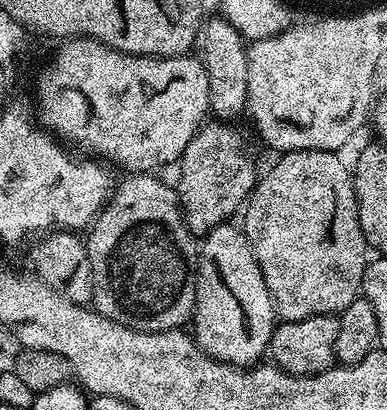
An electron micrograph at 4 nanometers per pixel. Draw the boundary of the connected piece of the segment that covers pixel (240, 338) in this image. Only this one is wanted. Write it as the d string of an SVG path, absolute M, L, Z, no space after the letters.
M233 223L216 225L211 232L204 234L199 245L197 262L197 307L191 318L191 336L197 346L216 361L238 367L252 367L266 356L269 340L273 338L275 328L275 310L273 300L267 291L263 271L255 259L253 249L245 238L244 232Z

